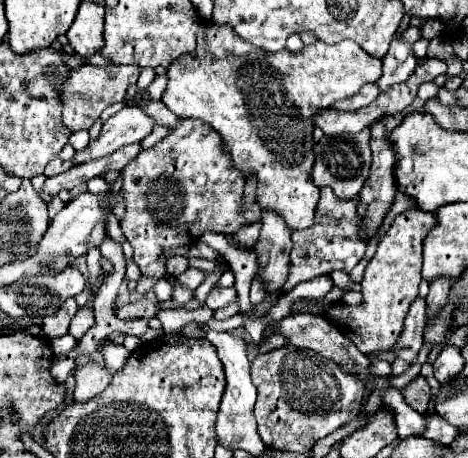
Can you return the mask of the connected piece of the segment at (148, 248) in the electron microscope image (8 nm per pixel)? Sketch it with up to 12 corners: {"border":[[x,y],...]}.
{"border":[[142,107],[172,131],[122,169],[120,225],[144,275],[164,249],[260,221],[218,131]]}

